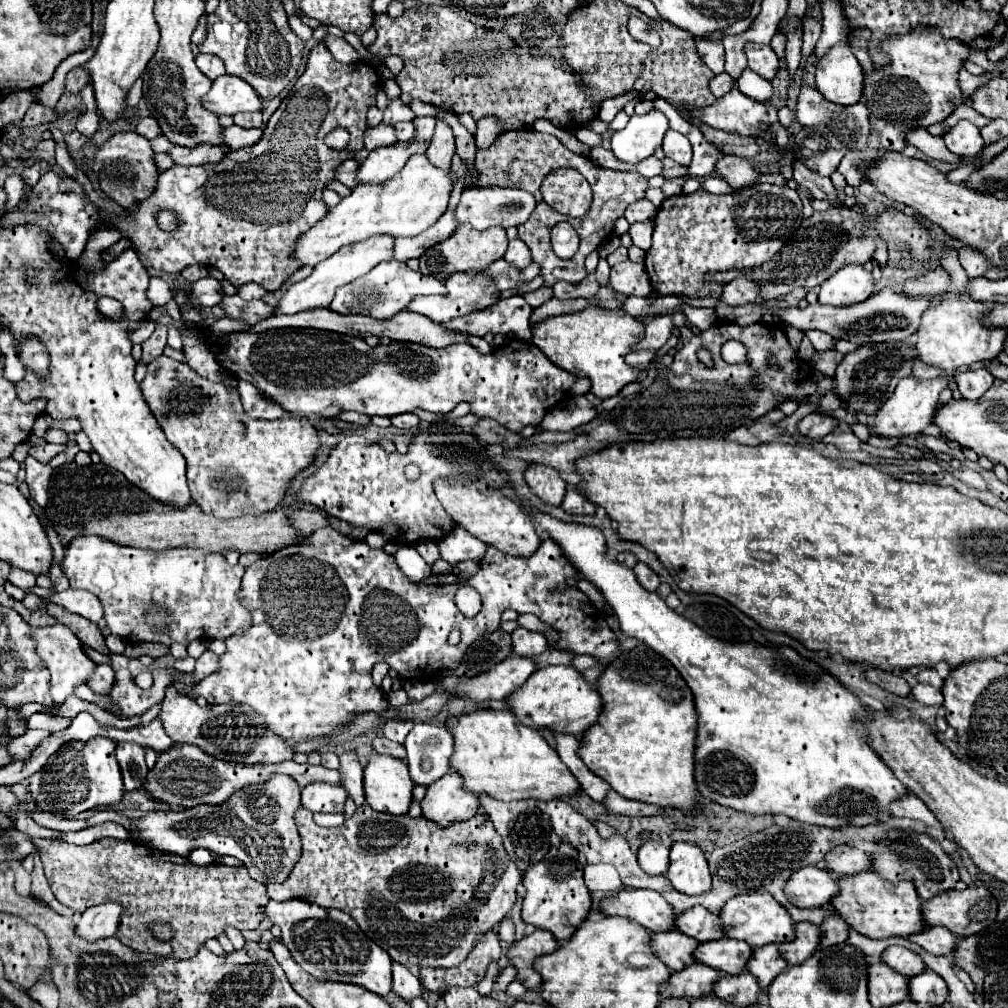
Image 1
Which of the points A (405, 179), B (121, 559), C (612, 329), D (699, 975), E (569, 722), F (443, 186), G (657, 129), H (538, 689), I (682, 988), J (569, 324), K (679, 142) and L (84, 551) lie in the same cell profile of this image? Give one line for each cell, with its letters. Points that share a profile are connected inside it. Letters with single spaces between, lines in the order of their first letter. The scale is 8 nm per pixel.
A F
B L
C J
D I
E H
G
K

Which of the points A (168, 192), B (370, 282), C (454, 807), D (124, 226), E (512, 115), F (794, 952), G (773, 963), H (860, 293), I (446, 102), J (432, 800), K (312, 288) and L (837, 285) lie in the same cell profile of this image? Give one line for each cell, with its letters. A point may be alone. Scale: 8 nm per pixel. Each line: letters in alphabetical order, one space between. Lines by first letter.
A D
B
C J
E I
F
G
H L
K

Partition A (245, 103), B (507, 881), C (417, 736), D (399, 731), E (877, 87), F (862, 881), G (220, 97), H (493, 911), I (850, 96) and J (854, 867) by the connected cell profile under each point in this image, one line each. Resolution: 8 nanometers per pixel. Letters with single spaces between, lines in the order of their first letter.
A G
B H
C
D
E
F
I
J

